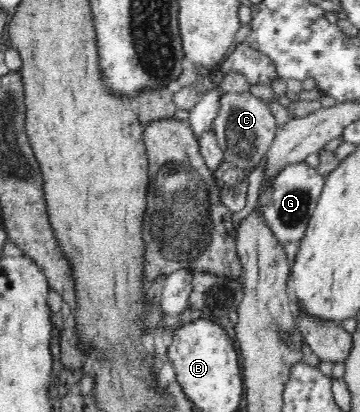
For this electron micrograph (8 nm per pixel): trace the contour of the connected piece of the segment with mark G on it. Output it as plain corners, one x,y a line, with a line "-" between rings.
304,161
300,164
290,164
278,172
278,176
272,180
272,184
259,195
255,210
261,214
265,223
272,229
274,237
282,246
288,242
300,244
304,239
308,220
318,204
324,184
325,178
318,173
317,168
308,166

